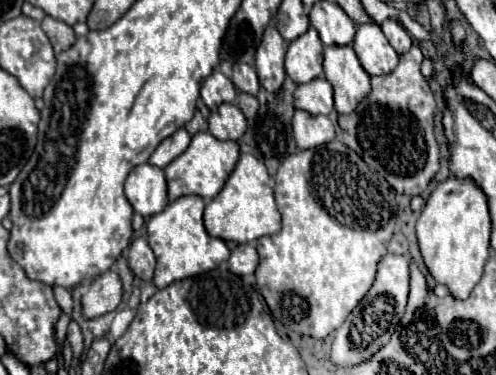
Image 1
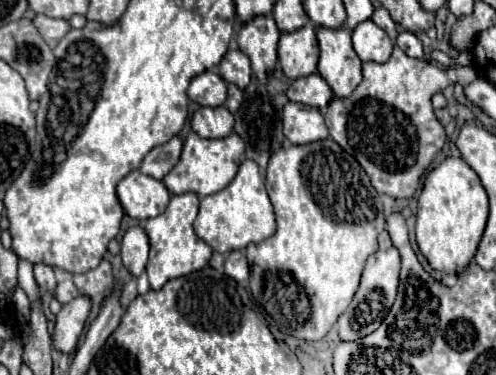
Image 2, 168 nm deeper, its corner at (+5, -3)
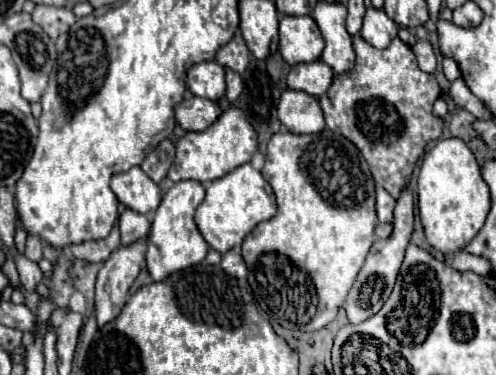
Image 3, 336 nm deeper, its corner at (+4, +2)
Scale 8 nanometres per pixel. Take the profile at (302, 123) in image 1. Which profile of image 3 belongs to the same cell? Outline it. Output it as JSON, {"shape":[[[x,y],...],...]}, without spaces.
{"shape":[[[285,90],[281,94],[277,112],[281,124],[293,134],[315,134],[325,128],[319,100],[315,96],[309,96],[307,92]]]}

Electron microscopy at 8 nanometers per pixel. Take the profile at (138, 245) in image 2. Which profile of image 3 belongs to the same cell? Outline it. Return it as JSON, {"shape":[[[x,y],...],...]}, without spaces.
{"shape":[[[127,208],[119,216],[119,230],[121,230],[121,244],[129,246],[137,240],[147,238],[151,224],[149,224],[149,218],[145,214],[139,214],[139,212],[133,212]]]}

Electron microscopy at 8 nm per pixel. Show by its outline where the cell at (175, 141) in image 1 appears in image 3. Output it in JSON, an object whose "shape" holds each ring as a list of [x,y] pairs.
{"shape":[[[163,140],[159,146],[155,146],[143,160],[141,170],[155,182],[165,180],[169,166],[175,160],[175,144],[171,140]]]}

